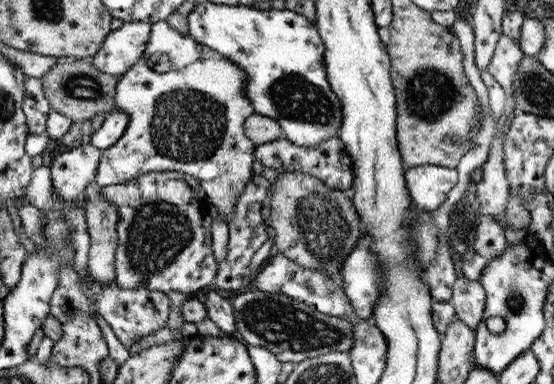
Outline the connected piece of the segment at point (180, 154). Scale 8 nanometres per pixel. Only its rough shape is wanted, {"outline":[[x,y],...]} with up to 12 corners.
{"outline":[[153,23],[103,188],[184,172],[229,223],[253,176],[235,61]]}

